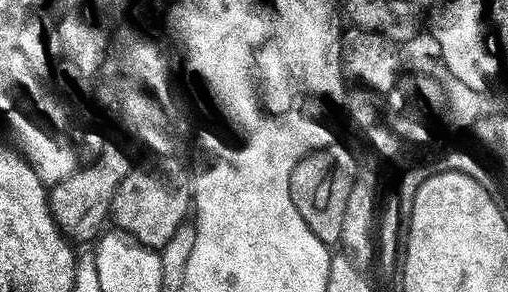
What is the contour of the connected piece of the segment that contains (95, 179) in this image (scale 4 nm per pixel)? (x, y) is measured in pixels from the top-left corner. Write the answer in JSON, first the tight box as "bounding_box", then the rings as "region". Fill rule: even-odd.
{"bounding_box":[48,142,135,245],"region":[[[109,142],[106,143],[103,154],[95,158],[95,162],[78,167],[76,172],[63,178],[63,182],[48,189],[49,212],[55,218],[57,229],[66,240],[76,242],[78,245],[79,243],[92,245],[102,235],[106,227],[105,220],[107,224],[113,210],[115,190],[123,186],[127,174],[131,174],[133,167],[135,159],[133,160],[132,154]]]}

